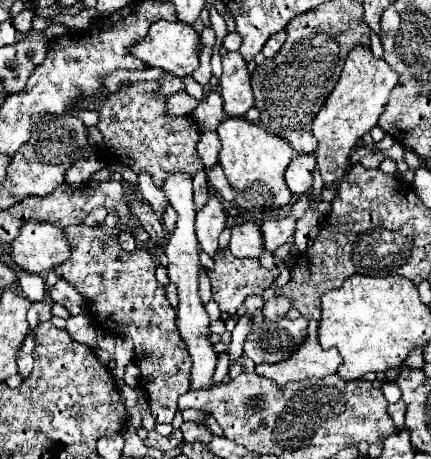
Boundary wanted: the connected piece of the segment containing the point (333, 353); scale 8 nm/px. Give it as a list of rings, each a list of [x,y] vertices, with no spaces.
[[[308,318],[308,342],[300,346],[292,358],[276,364],[258,364],[256,374],[276,380],[278,384],[286,384],[288,380],[304,380],[304,378],[326,378],[336,374],[342,356],[336,348],[322,350],[318,346],[316,330],[318,321]]]

